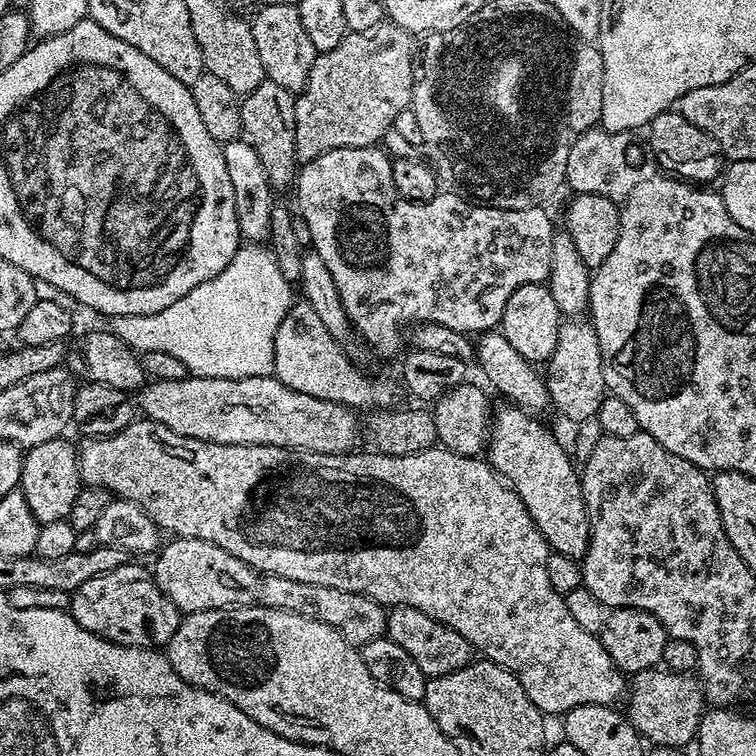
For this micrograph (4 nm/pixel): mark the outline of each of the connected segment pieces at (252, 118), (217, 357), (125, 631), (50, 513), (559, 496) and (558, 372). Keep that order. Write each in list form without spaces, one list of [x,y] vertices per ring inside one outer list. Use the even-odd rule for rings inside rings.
[[[269,79],[263,80],[256,90],[240,100],[243,135],[257,152],[273,190],[291,189],[296,179],[298,159],[295,152],[295,102],[296,96],[293,92]]]
[[[248,242],[236,251],[226,270],[202,282],[194,290],[190,290],[190,294],[178,298],[178,302],[166,306],[166,310],[158,310],[145,316],[113,316],[110,320],[110,330],[137,353],[162,350],[166,354],[174,354],[174,358],[178,358],[178,362],[187,366],[193,376],[231,380],[247,376],[271,376],[275,370],[275,335],[279,323],[294,303],[292,290],[293,285],[278,270],[278,263],[275,262],[271,251],[259,243]]]
[[[135,562],[123,564],[84,582],[71,593],[68,611],[83,629],[115,644],[130,645],[132,648],[167,645],[182,619],[182,613],[155,583],[153,573]]]
[[[68,438],[35,444],[23,453],[18,491],[26,498],[30,514],[40,525],[68,519],[70,506],[74,506],[74,498],[78,498],[81,487],[78,448]]]
[[[508,402],[505,408],[495,409],[490,420],[490,435],[486,445],[486,459],[494,471],[503,478],[508,487],[518,494],[522,506],[530,514],[534,526],[546,538],[549,549],[552,552],[561,552],[570,559],[583,561],[588,549],[588,511],[584,501],[584,491],[580,485],[581,473],[569,455],[560,445],[560,440],[544,424],[539,424],[533,413],[517,408],[515,404]]]
[[[568,318],[558,330],[558,346],[546,361],[546,383],[551,407],[557,408],[566,419],[579,422],[598,414],[606,395],[604,386],[604,363],[598,346],[598,334],[591,319]]]

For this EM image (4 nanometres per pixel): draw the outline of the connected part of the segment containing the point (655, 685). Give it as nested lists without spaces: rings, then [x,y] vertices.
[[[663,667],[647,668],[631,673],[630,687],[626,692],[628,721],[649,745],[684,748],[691,745],[700,729],[700,719],[706,711],[703,687],[695,675],[665,670]]]

